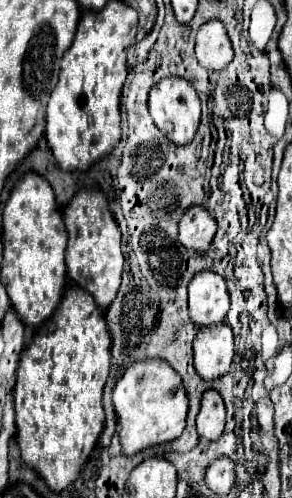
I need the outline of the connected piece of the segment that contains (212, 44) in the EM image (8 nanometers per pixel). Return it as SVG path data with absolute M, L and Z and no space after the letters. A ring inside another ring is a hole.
M217 19L207 21L199 29L197 43L195 43L195 55L197 55L199 65L209 71L221 71L229 67L229 63L233 61L233 49L231 49L231 41L221 21Z

